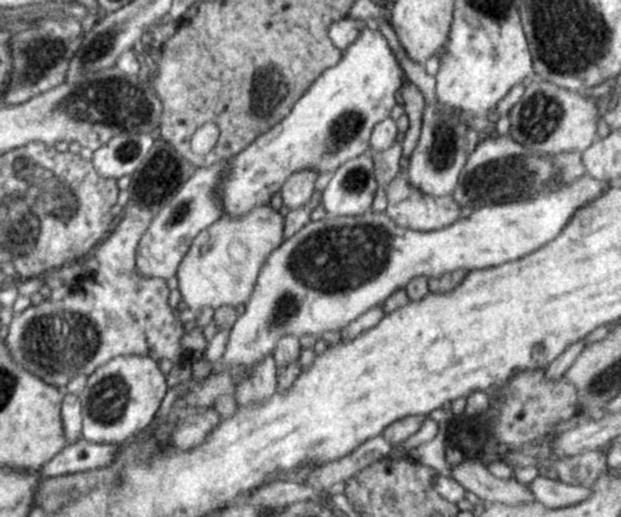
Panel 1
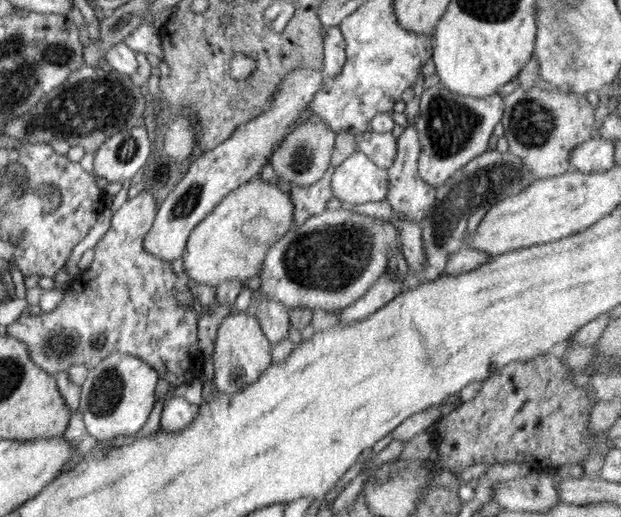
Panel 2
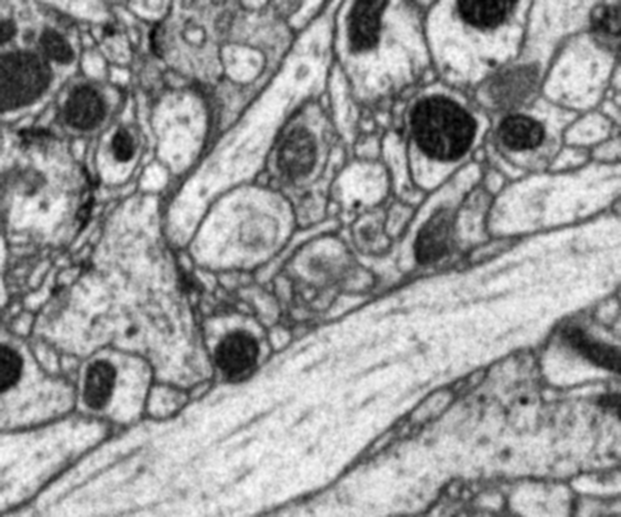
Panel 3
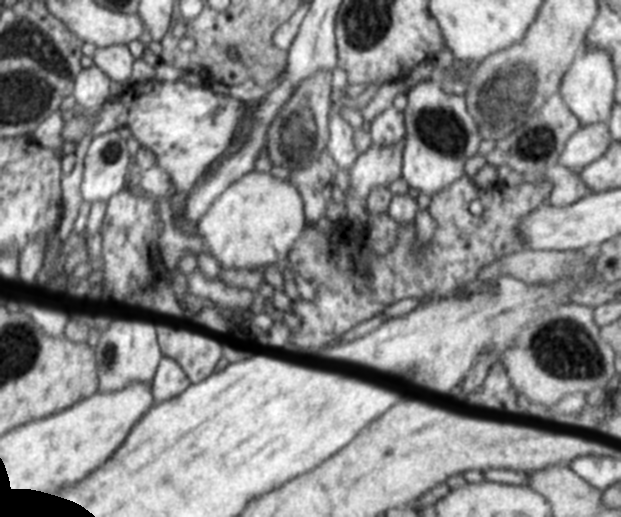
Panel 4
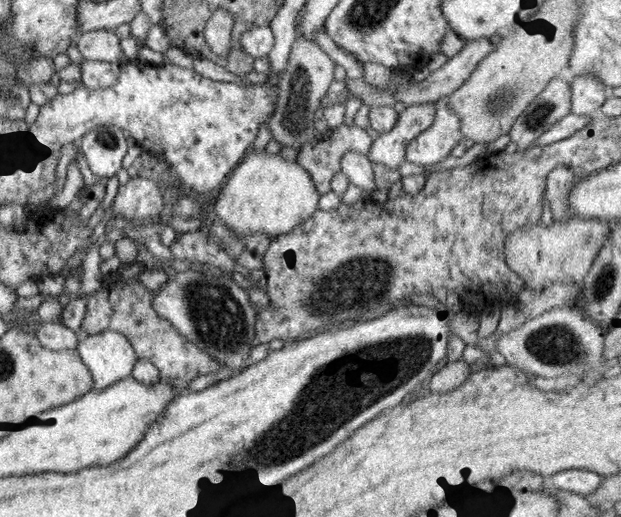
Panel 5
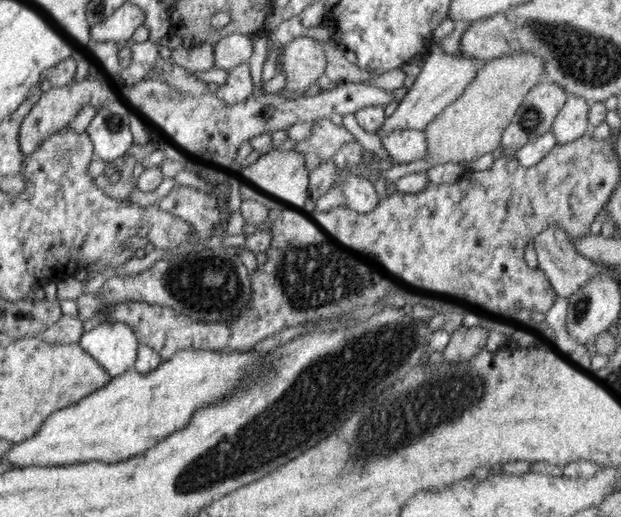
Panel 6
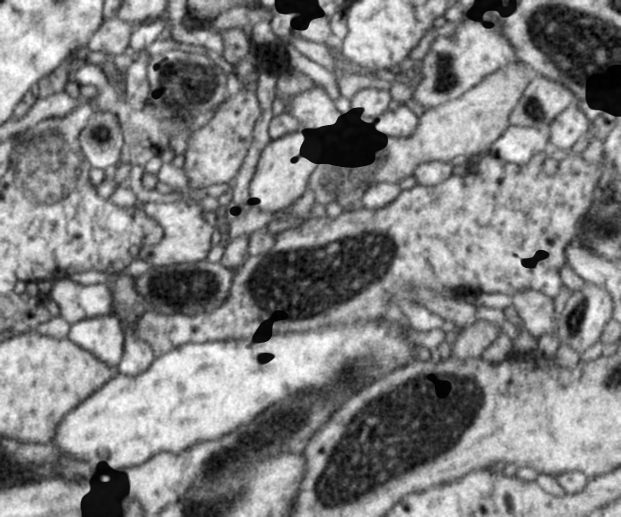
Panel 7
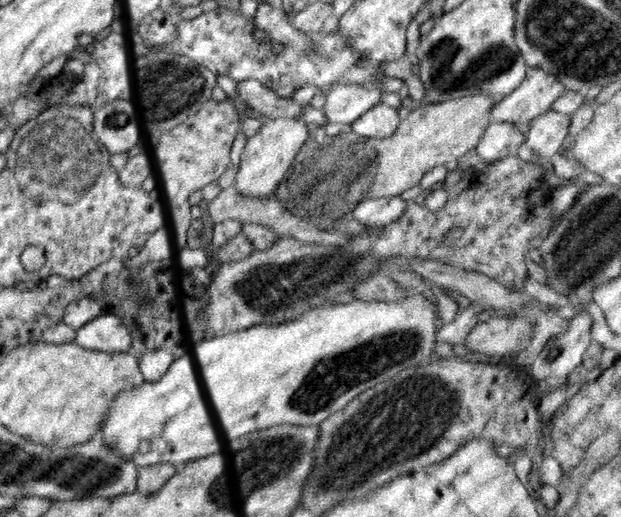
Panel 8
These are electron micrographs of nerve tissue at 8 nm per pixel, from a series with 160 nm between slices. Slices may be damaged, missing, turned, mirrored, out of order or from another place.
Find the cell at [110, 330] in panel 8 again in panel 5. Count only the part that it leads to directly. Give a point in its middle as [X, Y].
[109, 356]

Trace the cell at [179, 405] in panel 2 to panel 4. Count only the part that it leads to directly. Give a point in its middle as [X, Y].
[170, 381]

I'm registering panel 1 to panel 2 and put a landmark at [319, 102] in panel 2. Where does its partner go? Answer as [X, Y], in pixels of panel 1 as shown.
[317, 105]

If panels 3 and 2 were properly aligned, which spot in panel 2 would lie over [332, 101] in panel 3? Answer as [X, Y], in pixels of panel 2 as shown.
[336, 97]

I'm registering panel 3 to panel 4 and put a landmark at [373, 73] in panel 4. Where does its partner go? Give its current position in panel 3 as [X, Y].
[372, 76]

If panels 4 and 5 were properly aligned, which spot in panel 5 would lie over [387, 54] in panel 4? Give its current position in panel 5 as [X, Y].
[389, 59]

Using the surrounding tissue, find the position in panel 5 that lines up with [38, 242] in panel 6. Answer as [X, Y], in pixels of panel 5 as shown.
[32, 245]

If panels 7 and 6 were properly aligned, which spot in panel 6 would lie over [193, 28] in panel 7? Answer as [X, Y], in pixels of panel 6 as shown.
[184, 36]

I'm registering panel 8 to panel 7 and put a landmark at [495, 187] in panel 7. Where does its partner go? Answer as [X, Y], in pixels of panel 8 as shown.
[489, 191]

